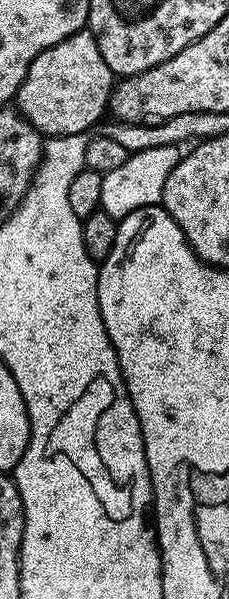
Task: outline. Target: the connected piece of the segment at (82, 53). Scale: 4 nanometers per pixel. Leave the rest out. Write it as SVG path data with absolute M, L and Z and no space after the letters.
M84 29L65 37L57 45L45 49L32 61L25 73L25 81L21 81L19 86L17 110L44 137L82 135L90 132L90 127L96 122L95 127L104 118L103 114L108 114L112 90L113 76L109 65L105 65L105 57L101 57L101 49L94 35L90 30Z

